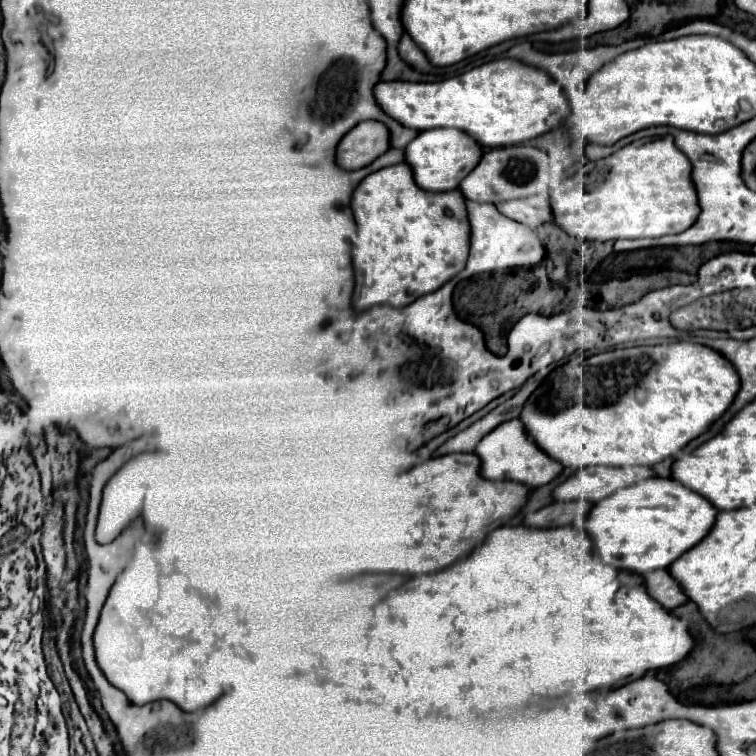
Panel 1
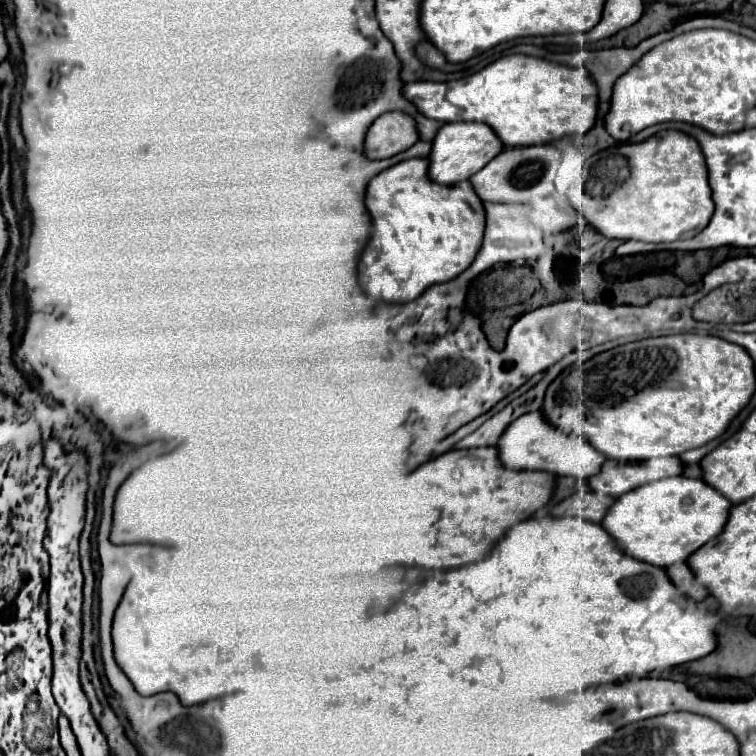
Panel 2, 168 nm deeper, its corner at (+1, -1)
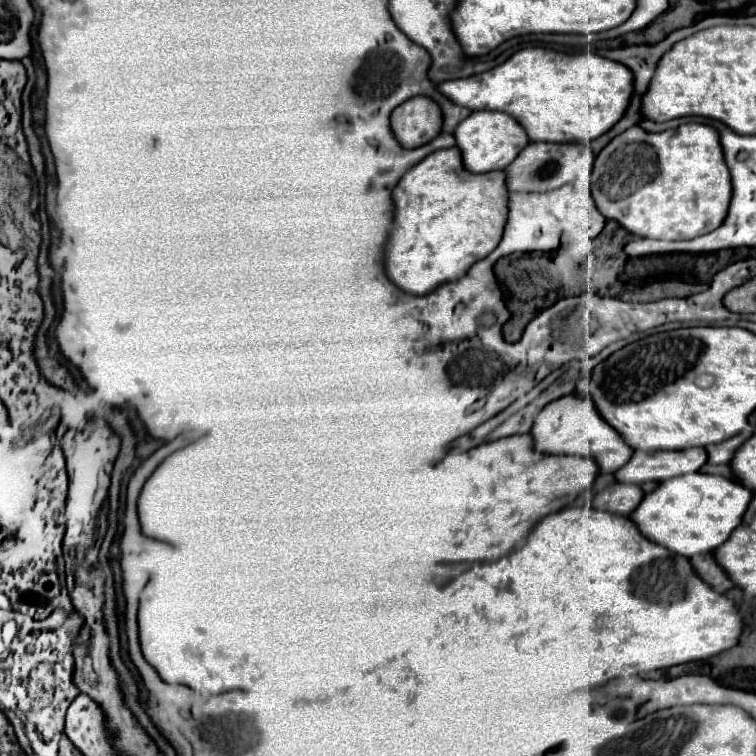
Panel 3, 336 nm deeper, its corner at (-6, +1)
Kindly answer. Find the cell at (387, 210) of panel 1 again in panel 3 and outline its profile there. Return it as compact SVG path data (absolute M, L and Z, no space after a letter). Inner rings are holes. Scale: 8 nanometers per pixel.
M458 147L430 153L422 163L414 165L404 175L394 191L394 227L386 243L386 273L404 291L426 295L446 281L456 281L486 255L490 255L504 233L508 217L508 187L506 171L470 173L464 171Z

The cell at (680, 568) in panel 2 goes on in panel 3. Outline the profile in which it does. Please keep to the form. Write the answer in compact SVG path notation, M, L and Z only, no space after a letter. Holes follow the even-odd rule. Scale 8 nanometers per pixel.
M704 553L704 555L694 555L692 557L692 565L696 569L696 573L708 583L712 585L718 593L726 593L728 589L734 587L734 583L730 581L730 577L724 573L724 569L716 563L712 553Z

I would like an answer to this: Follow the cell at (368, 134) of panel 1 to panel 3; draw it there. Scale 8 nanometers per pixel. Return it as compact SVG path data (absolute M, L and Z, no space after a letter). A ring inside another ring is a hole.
M424 95L404 101L392 111L392 131L406 149L428 143L442 131L440 105Z

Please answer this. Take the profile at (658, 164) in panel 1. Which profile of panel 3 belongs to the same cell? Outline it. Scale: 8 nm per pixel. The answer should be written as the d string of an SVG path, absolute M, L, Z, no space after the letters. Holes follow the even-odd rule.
M686 123L662 133L648 133L642 127L630 127L616 135L596 157L592 171L592 195L608 219L616 219L630 233L650 239L694 239L718 229L730 207L732 181L724 161L718 131L702 123Z

